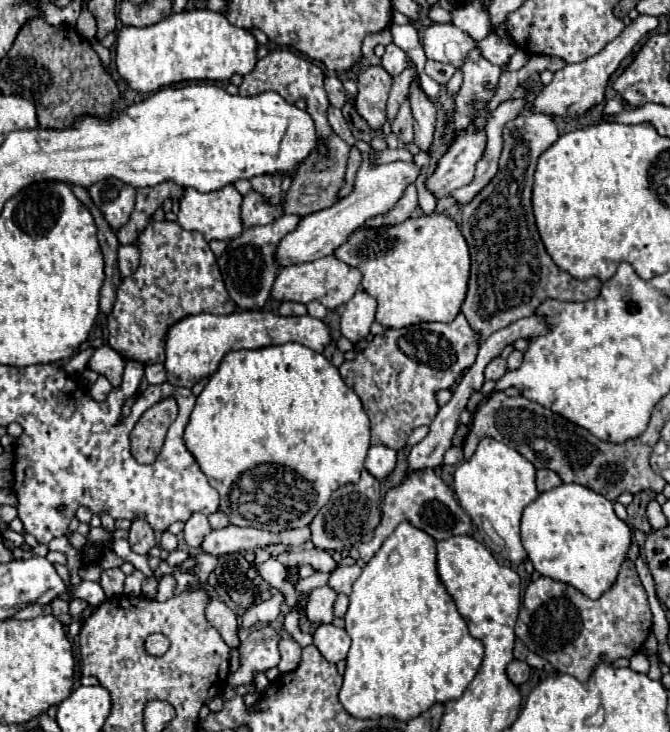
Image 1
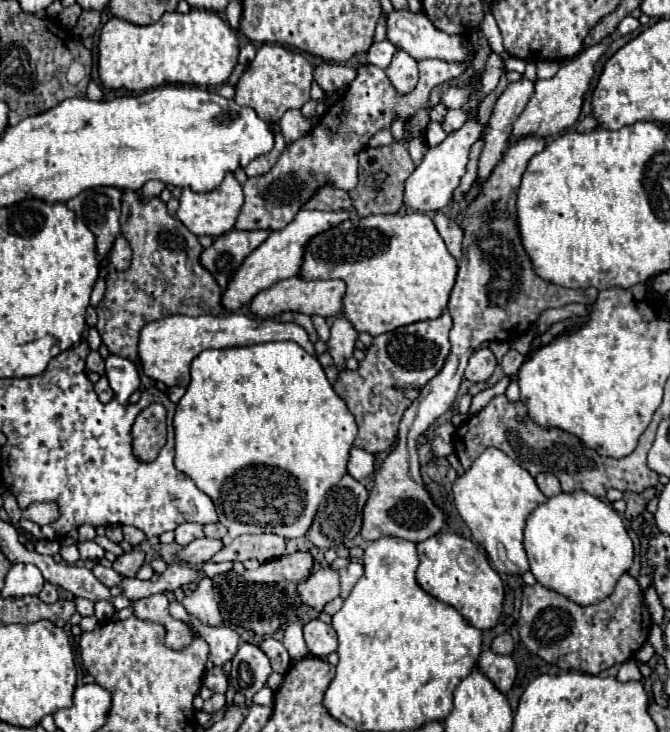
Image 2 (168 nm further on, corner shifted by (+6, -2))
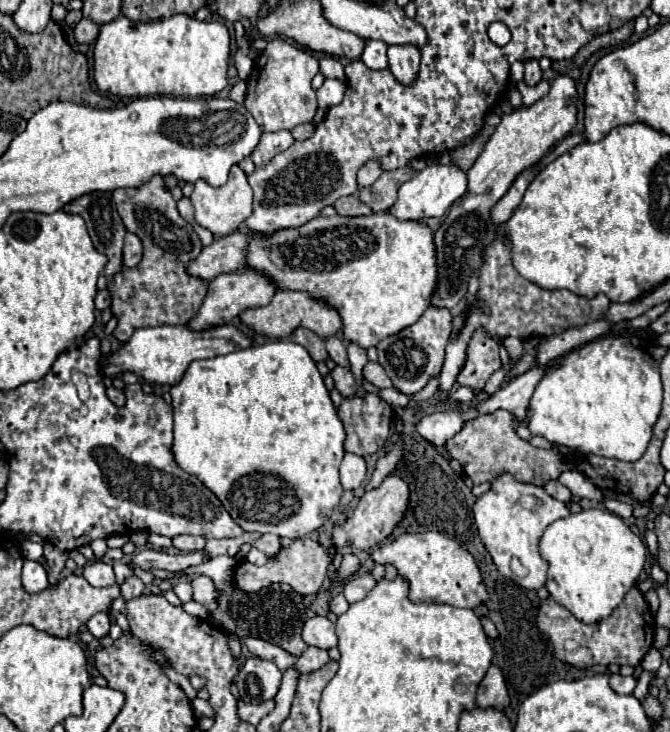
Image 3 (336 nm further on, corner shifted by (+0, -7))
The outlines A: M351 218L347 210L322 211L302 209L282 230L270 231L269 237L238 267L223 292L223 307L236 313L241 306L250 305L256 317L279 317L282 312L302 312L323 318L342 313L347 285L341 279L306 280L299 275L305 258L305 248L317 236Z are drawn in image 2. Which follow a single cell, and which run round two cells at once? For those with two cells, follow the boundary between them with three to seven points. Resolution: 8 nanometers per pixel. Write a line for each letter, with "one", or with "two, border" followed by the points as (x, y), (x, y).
A: two, border (298, 275), (279, 279), (269, 287), (261, 289), (250, 304)

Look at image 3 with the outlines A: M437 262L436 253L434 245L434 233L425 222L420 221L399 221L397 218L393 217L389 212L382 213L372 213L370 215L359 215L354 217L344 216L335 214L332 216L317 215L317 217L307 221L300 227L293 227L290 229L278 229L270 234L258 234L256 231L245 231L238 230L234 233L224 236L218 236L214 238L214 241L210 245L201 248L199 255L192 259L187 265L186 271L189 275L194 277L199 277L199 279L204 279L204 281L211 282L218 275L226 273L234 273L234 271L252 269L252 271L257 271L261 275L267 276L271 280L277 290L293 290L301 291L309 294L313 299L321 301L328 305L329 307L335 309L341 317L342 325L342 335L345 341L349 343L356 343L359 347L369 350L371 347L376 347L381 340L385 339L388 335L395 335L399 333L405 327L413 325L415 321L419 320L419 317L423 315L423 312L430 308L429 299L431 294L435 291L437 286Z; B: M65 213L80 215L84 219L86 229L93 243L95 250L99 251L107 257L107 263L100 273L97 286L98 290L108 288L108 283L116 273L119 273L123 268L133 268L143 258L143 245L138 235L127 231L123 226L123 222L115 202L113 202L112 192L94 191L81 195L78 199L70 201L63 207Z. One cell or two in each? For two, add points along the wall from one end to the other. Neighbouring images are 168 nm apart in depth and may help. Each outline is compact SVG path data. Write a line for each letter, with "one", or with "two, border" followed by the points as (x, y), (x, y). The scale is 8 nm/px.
A: two, border (246, 231), (245, 249), (246, 267)
B: two, border (128, 232), (123, 237), (121, 250), (124, 267)

